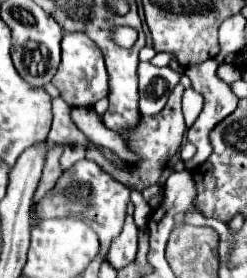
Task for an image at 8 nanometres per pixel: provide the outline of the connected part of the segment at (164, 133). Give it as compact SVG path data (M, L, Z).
M177 84L169 96L169 102L167 106L163 108L163 112L159 116L141 116L141 126L135 130L135 136L131 136L131 140L127 142L127 146L141 156L141 162L135 166L135 170L119 170L117 166L113 166L109 160L103 158L103 154L95 148L89 148L87 150L87 158L89 160L95 160L103 170L107 170L115 180L127 184L129 188L135 188L135 190L143 190L147 186L153 186L159 176L161 176L161 170L163 166L169 162L169 158L179 150L181 146L181 140L183 140L183 134L185 134L185 120L183 120L183 112L181 112L181 96L183 96L183 86Z

